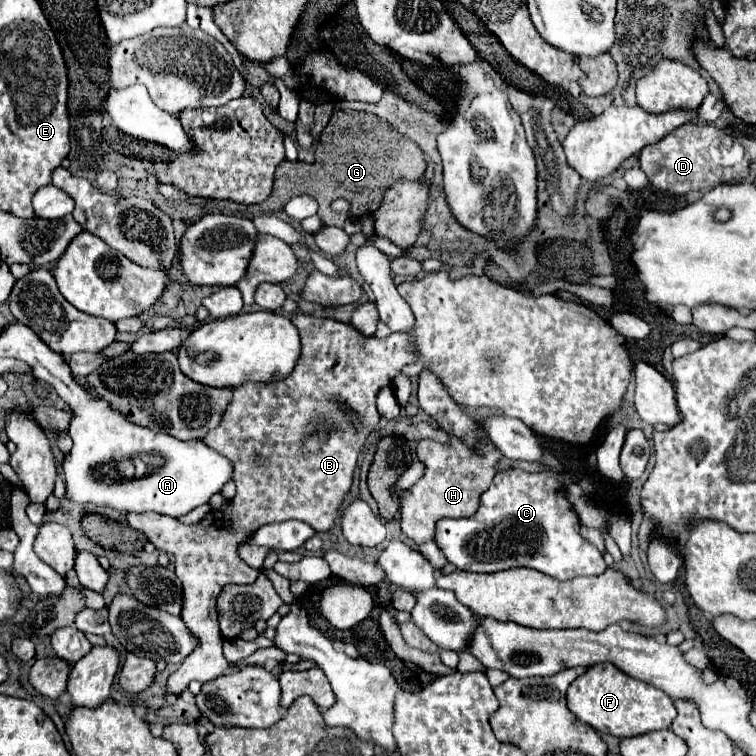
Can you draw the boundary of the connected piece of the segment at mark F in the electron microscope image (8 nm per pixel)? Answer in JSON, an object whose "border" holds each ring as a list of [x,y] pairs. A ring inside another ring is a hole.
{"border":[[[596,664],[588,668],[580,680],[568,688],[568,710],[582,722],[602,734],[616,738],[632,738],[654,730],[670,728],[676,718],[674,702],[656,686],[634,680],[610,664]]]}

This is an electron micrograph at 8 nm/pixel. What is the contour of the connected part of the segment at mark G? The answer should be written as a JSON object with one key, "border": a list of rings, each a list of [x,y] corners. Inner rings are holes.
{"border":[[[338,110],[332,114],[328,126],[322,130],[320,144],[316,150],[316,162],[306,164],[306,162],[286,162],[282,160],[276,168],[276,178],[274,178],[274,192],[270,198],[266,198],[262,204],[254,206],[242,206],[232,200],[206,200],[202,206],[204,214],[208,212],[222,212],[228,210],[232,214],[258,214],[258,212],[278,212],[282,210],[290,198],[308,194],[312,196],[320,210],[318,214],[322,216],[322,222],[326,226],[344,226],[346,216],[344,214],[334,214],[330,210],[330,202],[336,198],[344,198],[352,204],[352,214],[354,216],[366,216],[372,214],[380,202],[388,186],[398,180],[416,180],[424,174],[426,170],[426,160],[424,152],[420,146],[394,130],[386,120],[368,114],[368,112],[358,112],[358,110]]]}

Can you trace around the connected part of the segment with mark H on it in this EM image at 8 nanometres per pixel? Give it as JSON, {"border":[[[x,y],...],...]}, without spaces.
{"border":[[[448,434],[448,444],[434,440],[420,440],[416,446],[418,460],[426,466],[424,476],[410,488],[400,494],[400,526],[402,532],[422,544],[434,538],[434,526],[442,518],[464,518],[472,516],[478,510],[480,496],[486,492],[498,472],[496,464],[502,454],[496,446],[484,438],[478,442],[478,450],[472,450],[464,440],[454,434]]]}

